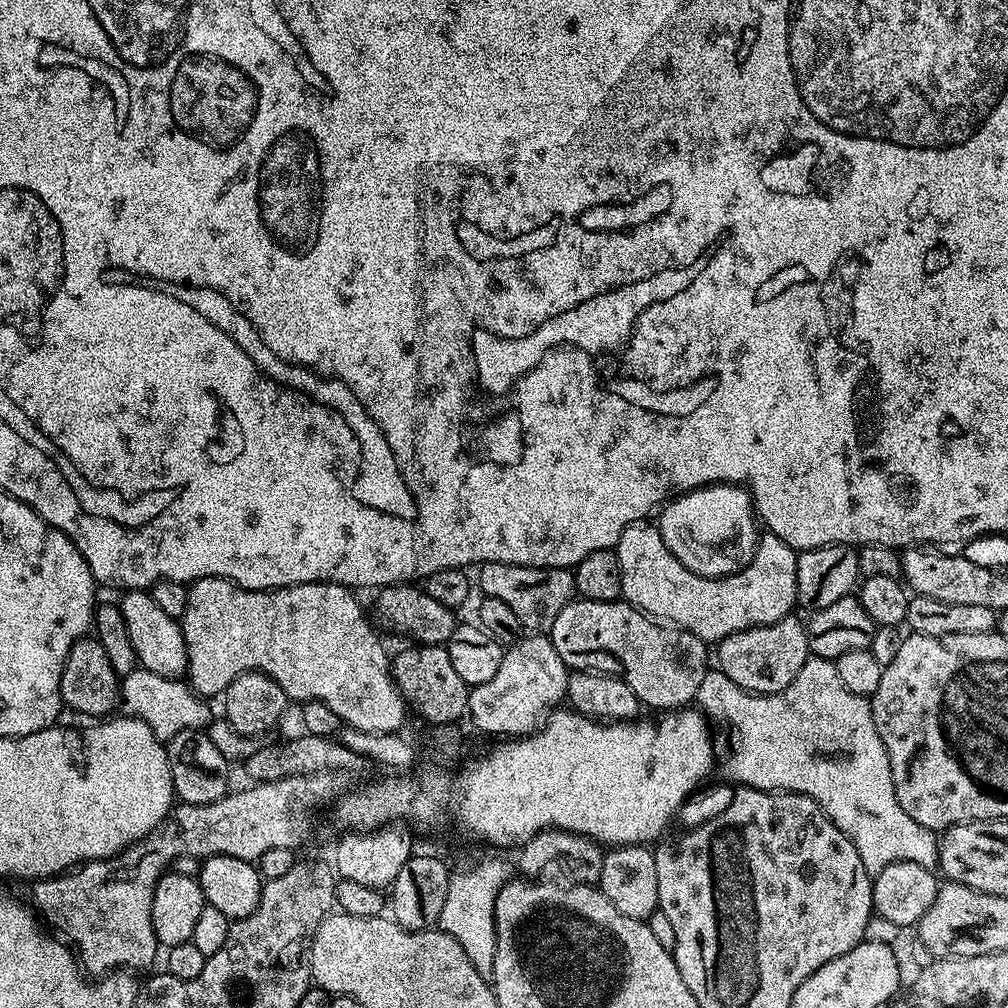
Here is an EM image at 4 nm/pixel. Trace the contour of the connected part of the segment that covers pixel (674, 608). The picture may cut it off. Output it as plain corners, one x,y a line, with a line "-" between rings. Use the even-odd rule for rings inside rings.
637,522
622,530
615,546
622,574
621,597
649,616
684,628
705,642
719,642
730,634
763,624
773,624
789,615
796,603
797,549
782,542
773,532
759,537
756,550
744,568
720,579
702,577
684,568
667,549
657,525

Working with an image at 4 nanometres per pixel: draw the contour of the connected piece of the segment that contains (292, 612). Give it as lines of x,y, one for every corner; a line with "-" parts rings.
207,576
201,580
193,580
187,585
188,597
186,598
185,609
180,615
180,630
182,638
186,644
186,654
188,655
188,668
186,680
192,691
197,696
211,698
219,697
244,672
261,672
270,678
288,695
289,701
303,702
305,700
317,700
322,702
322,706
330,706
334,714
349,728
357,728
363,732
377,732
386,734
387,732
399,733
400,727
404,724
404,712
406,705
401,698
400,692
396,689
396,683
392,681
392,670
390,667
390,652
384,649
384,644
380,641
378,633
372,629
370,621
364,617
364,612
360,609
360,604
356,601
357,593
351,588
345,588
343,584
292,584
289,588
269,588
266,592
255,592
249,588
240,588
232,584
229,580
223,580
217,576

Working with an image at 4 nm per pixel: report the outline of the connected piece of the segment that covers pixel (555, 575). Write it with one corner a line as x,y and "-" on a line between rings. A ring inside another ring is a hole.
490,562
479,565
474,584
481,593
490,598
499,598
514,610
521,629
532,634
551,633
554,618
558,618
562,606
566,606
576,596
576,583
572,572
566,568
531,568
517,564

